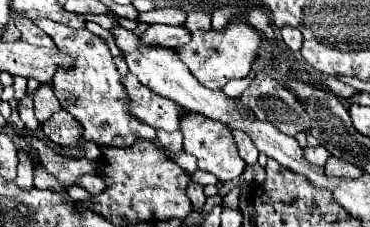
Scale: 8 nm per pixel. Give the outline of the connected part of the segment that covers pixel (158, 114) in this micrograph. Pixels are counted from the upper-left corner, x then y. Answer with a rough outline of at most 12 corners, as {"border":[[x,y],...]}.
{"border":[[132,72],[122,78],[128,112],[152,128],[178,130],[184,112]]}

